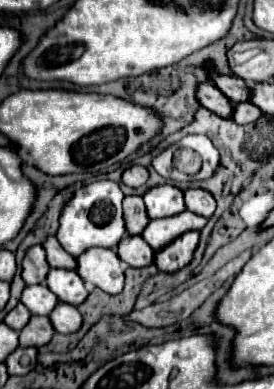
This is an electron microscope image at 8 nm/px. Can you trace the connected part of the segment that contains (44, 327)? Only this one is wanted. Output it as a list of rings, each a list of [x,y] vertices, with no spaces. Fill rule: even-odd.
[[[32,317],[30,323],[20,331],[20,345],[22,347],[44,347],[54,337],[54,327],[48,317]]]

